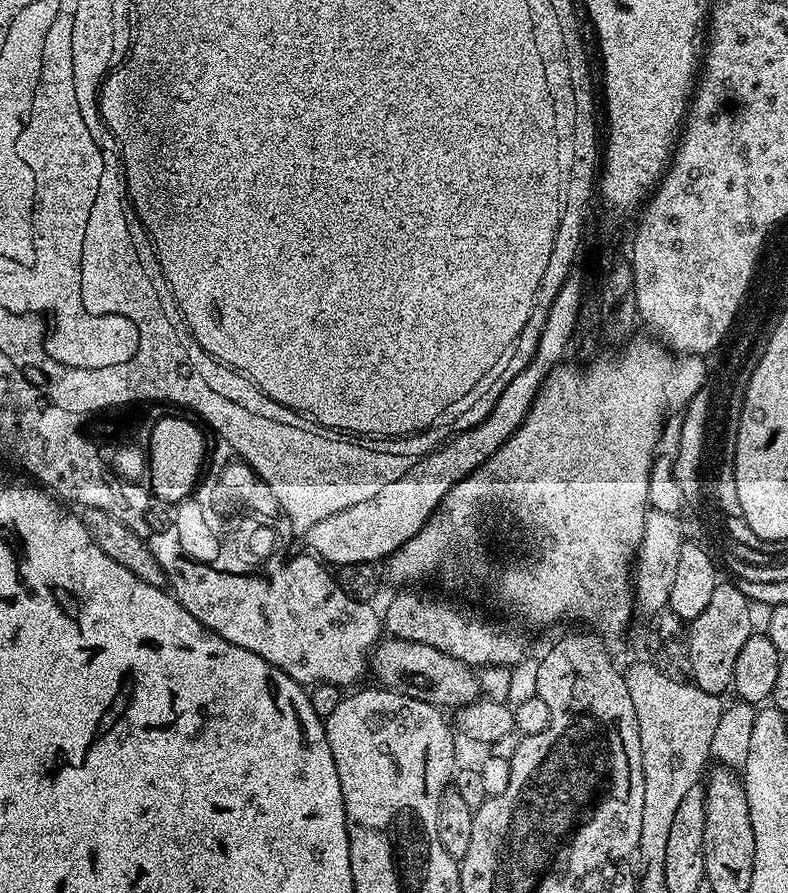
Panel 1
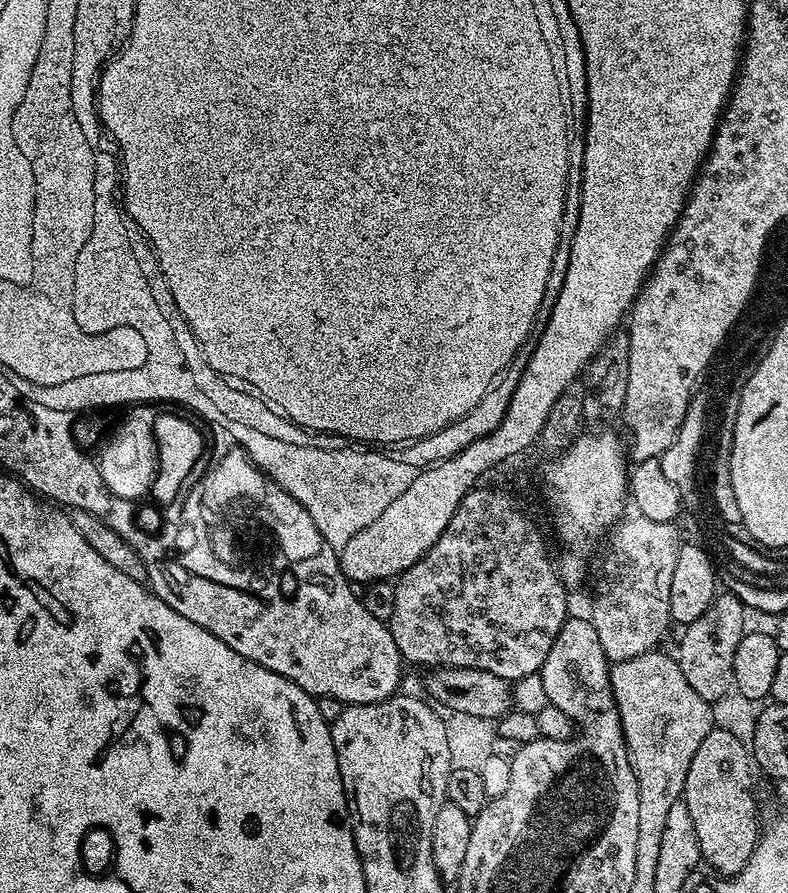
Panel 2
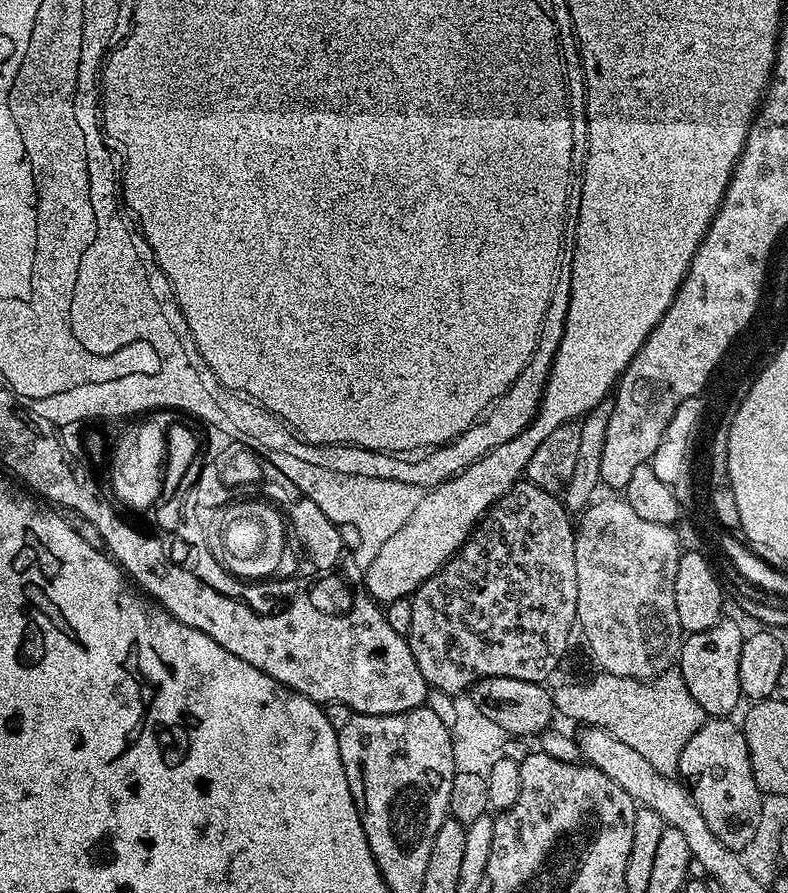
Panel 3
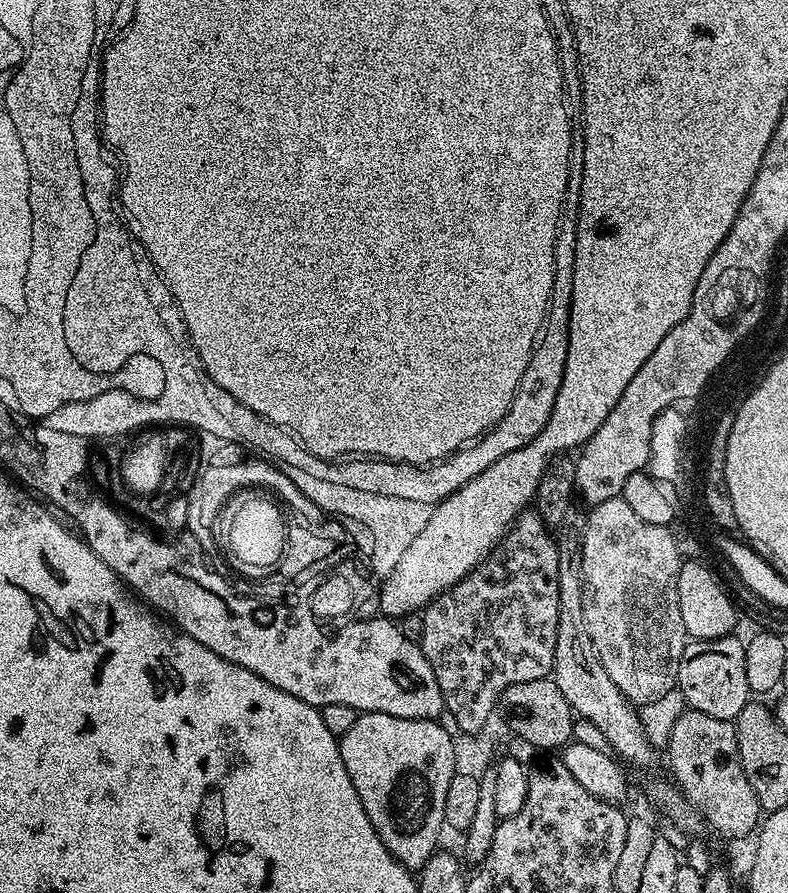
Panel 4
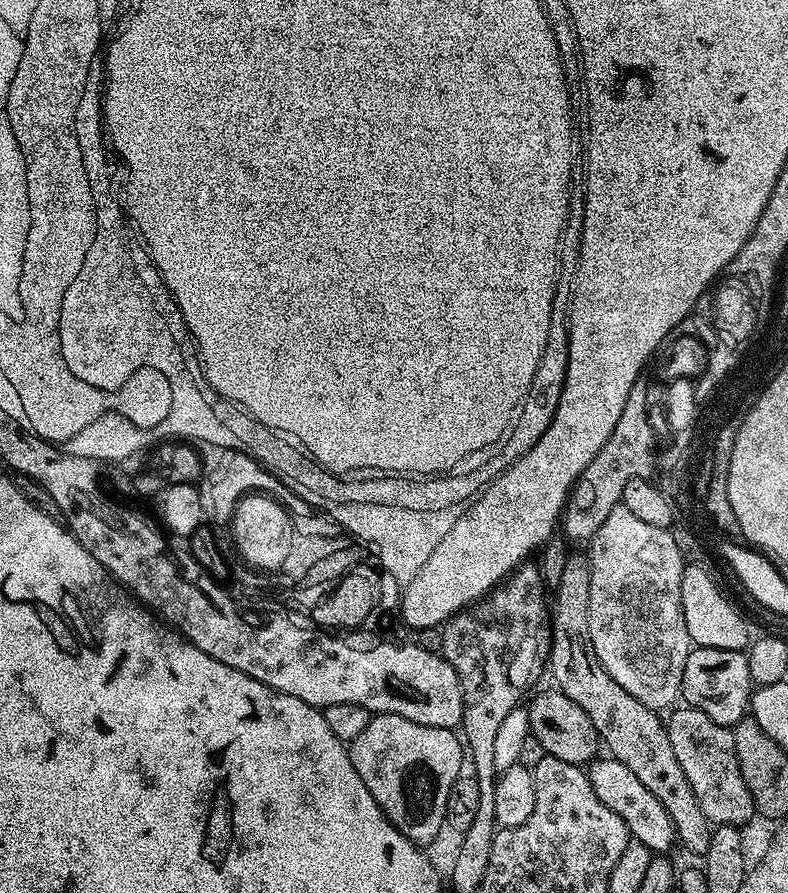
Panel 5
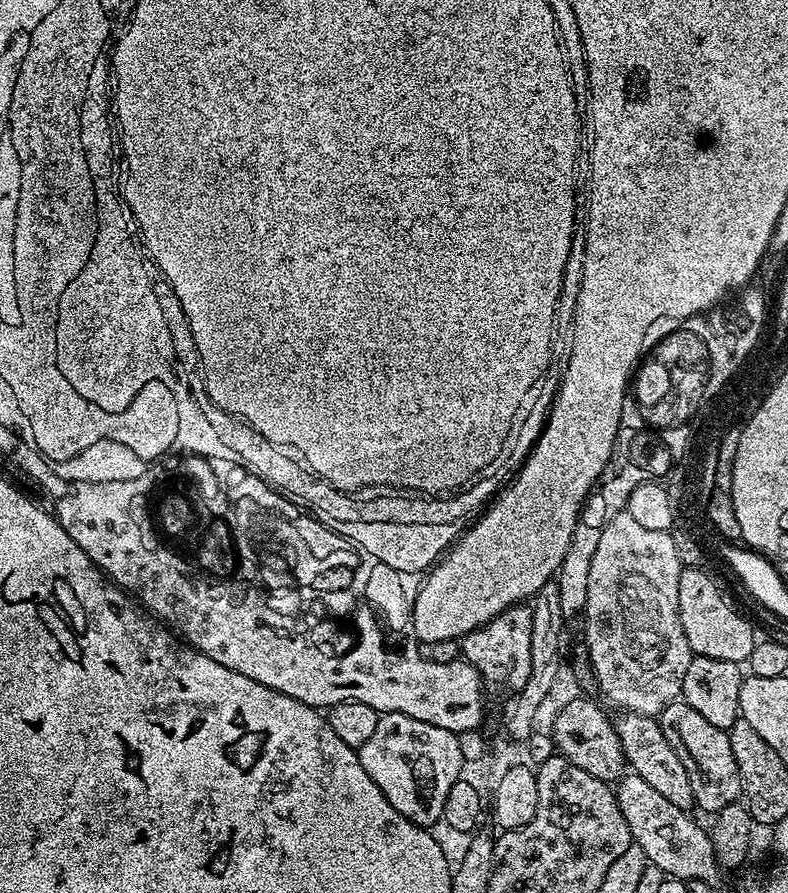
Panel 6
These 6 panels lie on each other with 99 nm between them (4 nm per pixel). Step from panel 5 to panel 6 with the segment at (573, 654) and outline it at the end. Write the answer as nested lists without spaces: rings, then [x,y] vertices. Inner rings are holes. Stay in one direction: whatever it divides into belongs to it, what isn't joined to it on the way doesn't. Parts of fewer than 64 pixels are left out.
[[[621,713],[616,718],[614,725],[622,744],[625,763],[629,769],[644,782],[649,783],[662,798],[667,798],[679,809],[689,811],[694,805],[693,791],[690,785],[690,778],[683,769],[678,754],[674,754],[673,747],[666,741],[662,734],[659,721],[655,717],[638,715],[636,713]]]

